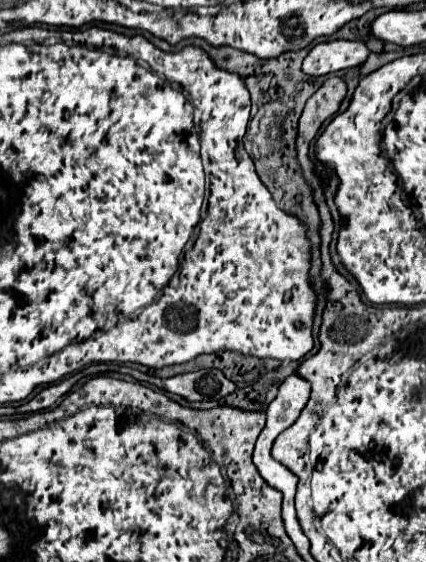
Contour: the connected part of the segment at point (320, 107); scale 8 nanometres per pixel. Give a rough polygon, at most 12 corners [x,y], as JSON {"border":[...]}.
{"border":[[340,77],[328,79],[304,105],[298,119],[296,163],[310,185],[310,145],[320,125],[346,95]]}

